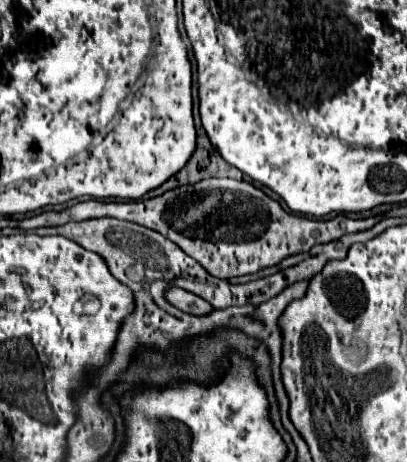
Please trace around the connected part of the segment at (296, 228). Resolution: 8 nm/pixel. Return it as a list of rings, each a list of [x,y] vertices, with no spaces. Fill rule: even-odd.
[[[204,179],[196,185],[184,185],[146,201],[84,201],[60,213],[44,211],[40,215],[32,215],[20,221],[20,227],[56,227],[64,225],[66,221],[82,221],[96,217],[116,217],[160,231],[164,237],[174,241],[184,253],[196,259],[210,275],[218,279],[232,279],[256,273],[260,269],[280,263],[290,255],[308,251],[318,243],[328,243],[340,239],[340,235],[344,233],[368,229],[374,225],[372,219],[350,219],[346,215],[336,215],[332,219],[308,219],[284,211],[284,207],[278,201],[268,197],[262,189],[254,187],[252,183],[234,179]]]

